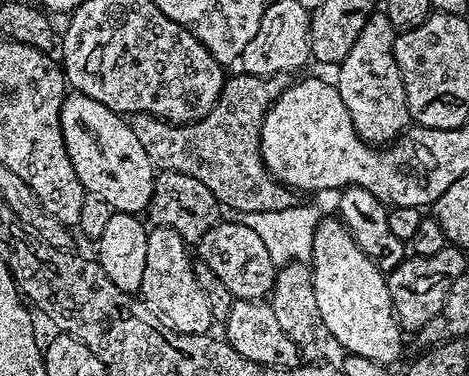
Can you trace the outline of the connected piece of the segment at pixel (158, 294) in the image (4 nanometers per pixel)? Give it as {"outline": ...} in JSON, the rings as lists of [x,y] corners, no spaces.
{"outline":[[[151,228],[148,232],[148,259],[144,259],[144,279],[140,290],[141,300],[152,310],[165,325],[167,330],[175,333],[211,332],[210,326],[215,324],[208,295],[200,289],[193,275],[192,253],[190,255],[187,242],[171,229]]]}

